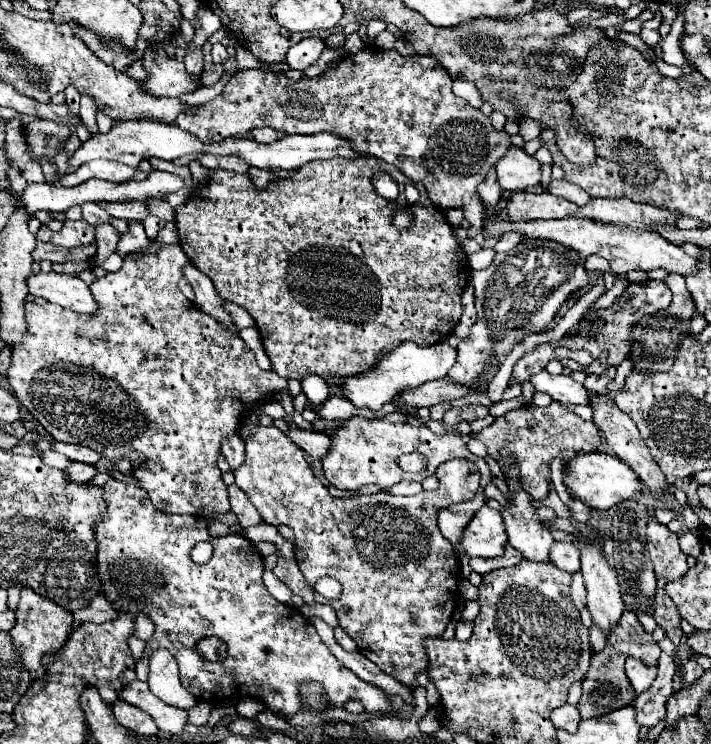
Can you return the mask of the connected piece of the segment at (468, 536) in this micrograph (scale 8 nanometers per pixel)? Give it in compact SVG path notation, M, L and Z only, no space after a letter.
M482 506L472 522L466 526L462 536L462 548L468 556L498 558L504 554L508 536L504 532L504 522L498 510Z

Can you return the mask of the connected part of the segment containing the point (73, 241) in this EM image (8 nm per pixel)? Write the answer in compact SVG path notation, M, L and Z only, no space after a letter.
M66 220L58 232L54 232L52 242L62 248L76 248L94 242L94 228L84 220Z

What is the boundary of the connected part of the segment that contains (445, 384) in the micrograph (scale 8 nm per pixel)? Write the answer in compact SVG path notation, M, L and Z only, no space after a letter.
M448 376L440 378L440 380L432 380L412 392L404 392L398 402L404 402L404 404L412 404L412 406L434 406L434 404L440 404L440 402L446 402L446 400L454 400L454 398L464 398L464 396L470 396L470 388L464 388L462 384L456 384L452 382Z

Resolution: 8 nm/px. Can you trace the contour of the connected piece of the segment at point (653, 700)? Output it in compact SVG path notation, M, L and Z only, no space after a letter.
M662 652L658 660L658 676L654 684L636 696L636 722L640 728L652 728L666 716L666 700L672 696L674 680L674 660L670 654Z

